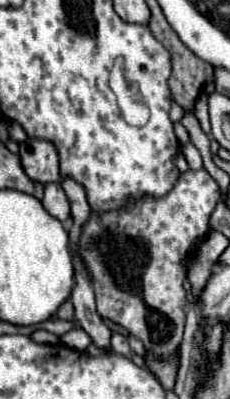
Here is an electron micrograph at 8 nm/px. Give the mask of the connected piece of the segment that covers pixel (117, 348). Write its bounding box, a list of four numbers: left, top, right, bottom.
[111,335,133,359]

